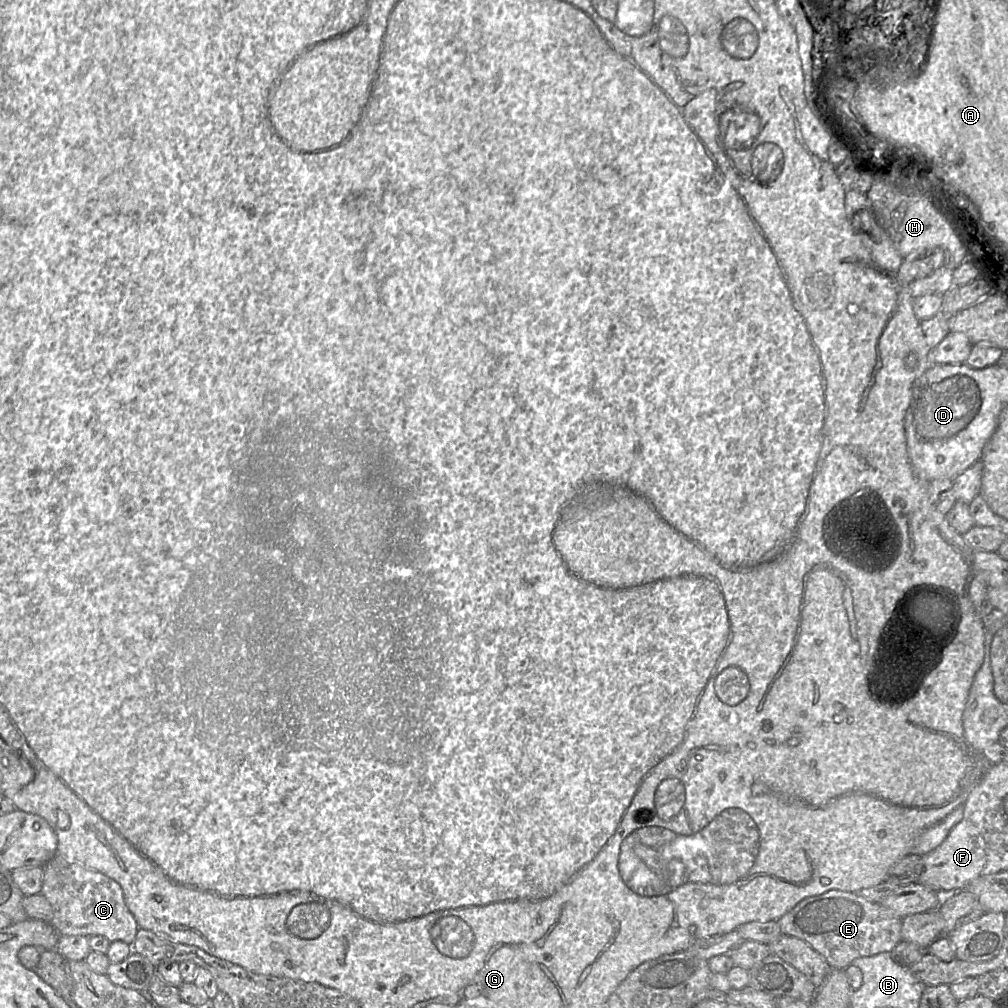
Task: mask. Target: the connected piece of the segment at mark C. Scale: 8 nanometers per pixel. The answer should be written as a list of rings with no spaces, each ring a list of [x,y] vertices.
[[[55,854],[43,868],[41,894],[52,906],[53,918],[51,925],[59,935],[63,936],[103,936],[110,942],[122,941],[131,945],[136,937],[139,926],[128,909],[120,885],[108,876],[71,862],[59,854]]]

